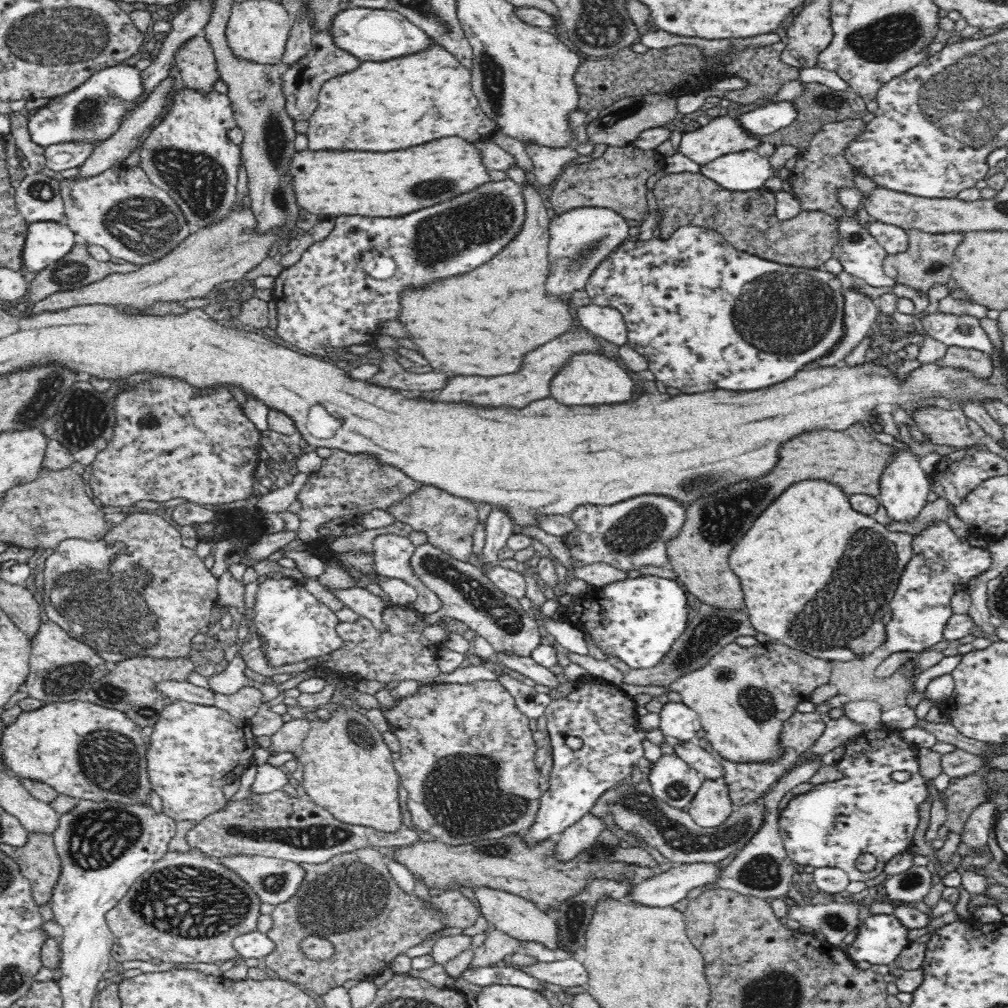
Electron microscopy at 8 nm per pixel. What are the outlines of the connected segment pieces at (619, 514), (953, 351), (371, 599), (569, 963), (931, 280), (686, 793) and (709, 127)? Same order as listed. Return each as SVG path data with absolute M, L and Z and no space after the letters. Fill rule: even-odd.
M642 494L610 506L578 505L567 517L574 523L566 538L572 558L584 563L604 561L627 571L643 564L668 565L666 542L680 534L685 508L684 503L662 494Z
M954 346L947 348L944 358L938 360L938 364L955 370L967 370L974 378L991 378L995 367L990 353Z
M348 585L347 587L334 587L329 590L344 605L348 605L355 615L362 615L374 623L375 629L384 632L388 625L383 621L383 608L386 603L379 595L370 593L360 585Z
M560 956L555 962L533 962L524 970L530 976L552 982L560 987L582 986L587 981L586 969L570 956Z
M920 230L906 231L908 248L901 253L888 255L883 270L885 274L894 279L895 283L906 284L927 292L928 288L936 282L946 284L951 277L951 265L954 260L954 251L964 238L960 232L944 232L944 234L926 233Z
M662 755L649 769L648 782L656 798L679 809L689 806L704 780L677 755Z
M720 115L699 128L689 128L682 135L677 152L702 167L725 154L754 149L757 144L760 144L760 138L748 136L737 120Z

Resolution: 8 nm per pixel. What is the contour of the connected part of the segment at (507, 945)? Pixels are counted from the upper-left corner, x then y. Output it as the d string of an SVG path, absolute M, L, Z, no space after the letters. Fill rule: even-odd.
M488 924L484 932L483 945L475 949L475 956L470 967L490 967L519 952L518 940L500 932L500 929Z

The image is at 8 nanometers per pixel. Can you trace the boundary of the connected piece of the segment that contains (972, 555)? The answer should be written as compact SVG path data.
M938 519L927 524L920 532L911 536L911 559L908 560L900 575L893 597L889 600L890 621L885 626L886 647L890 653L910 651L917 654L944 640L944 628L953 615L951 598L954 594L964 591L968 582L989 569L992 553L987 546L971 545L967 539L958 535L947 521Z

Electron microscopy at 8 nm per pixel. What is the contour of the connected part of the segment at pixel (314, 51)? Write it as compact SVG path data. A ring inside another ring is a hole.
M328 30L313 31L311 37L312 48L304 58L300 58L294 66L287 68L282 74L282 88L286 97L286 111L295 121L309 120L318 106L320 89L328 79L354 71L362 62L345 50L334 46Z

